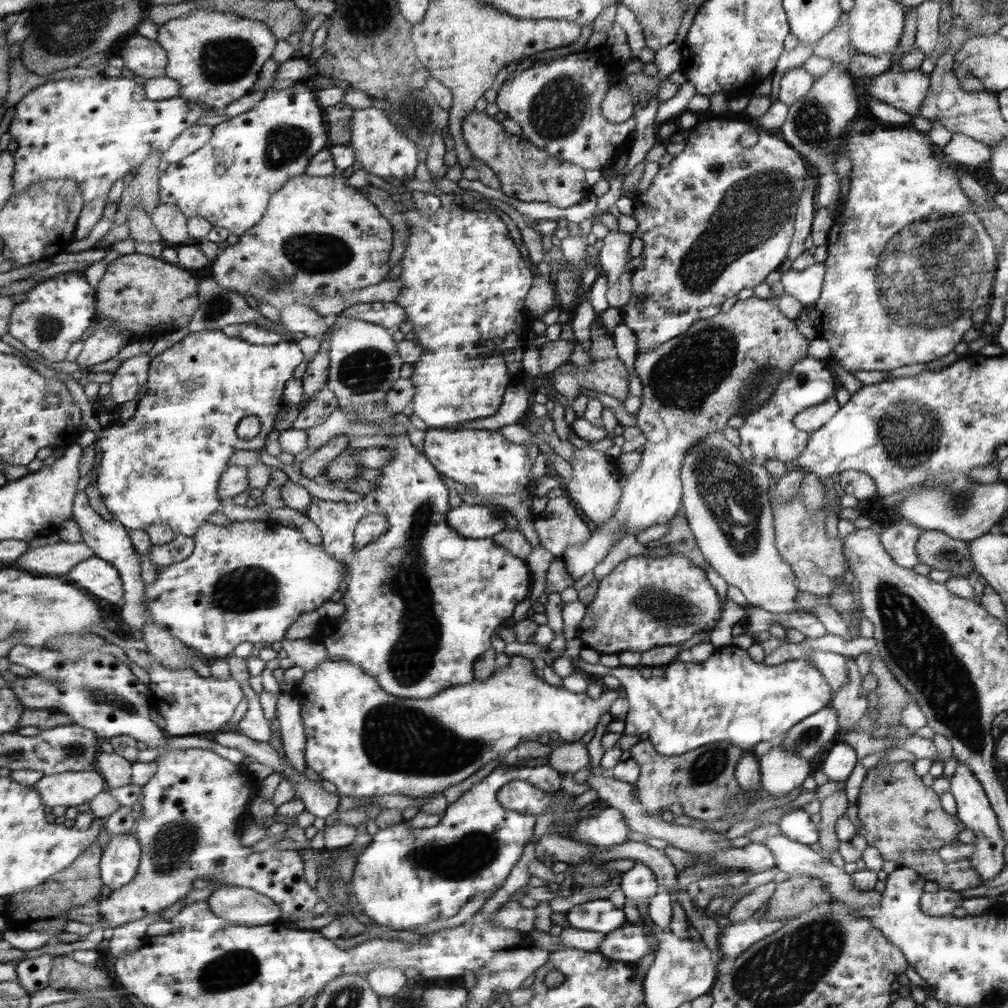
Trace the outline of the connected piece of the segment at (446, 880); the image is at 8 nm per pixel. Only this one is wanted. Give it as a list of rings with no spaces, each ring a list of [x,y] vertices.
[[[501,763],[481,782],[464,792],[456,802],[448,805],[436,826],[413,828],[404,820],[392,827],[379,829],[371,838],[370,844],[356,857],[350,882],[364,914],[380,926],[390,926],[392,930],[406,930],[434,922],[438,918],[452,918],[475,894],[492,890],[496,892],[500,889],[509,878],[514,864],[520,860],[522,850],[533,837],[532,832],[536,824],[533,814],[508,810],[499,802],[498,793],[513,781],[532,783],[548,795],[555,794],[561,788],[561,775],[550,765],[530,767],[506,766]]]

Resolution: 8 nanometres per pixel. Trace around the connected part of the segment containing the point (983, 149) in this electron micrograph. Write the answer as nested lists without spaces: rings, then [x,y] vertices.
[[[954,132],[951,140],[943,147],[944,157],[943,159],[949,164],[955,164],[956,166],[964,169],[978,169],[983,164],[987,163],[991,159],[991,147],[987,146],[983,142],[978,142],[974,138],[970,138],[968,135],[962,132]]]

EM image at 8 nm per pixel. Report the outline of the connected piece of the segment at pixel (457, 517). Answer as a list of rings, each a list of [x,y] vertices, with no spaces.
[[[463,502],[448,512],[448,523],[466,538],[487,539],[506,529],[504,518],[490,506],[470,506]]]

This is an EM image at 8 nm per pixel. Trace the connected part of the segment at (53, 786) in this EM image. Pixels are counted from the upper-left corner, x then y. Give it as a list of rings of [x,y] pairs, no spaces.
[[[97,769],[86,770],[80,772],[64,772],[62,774],[44,775],[35,785],[38,792],[41,792],[42,799],[45,800],[46,806],[78,806],[85,802],[93,801],[98,794],[105,793],[109,790],[108,784],[105,782],[104,775]]]

